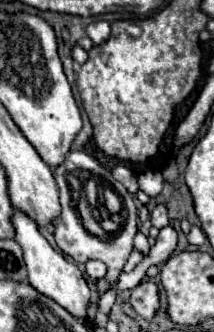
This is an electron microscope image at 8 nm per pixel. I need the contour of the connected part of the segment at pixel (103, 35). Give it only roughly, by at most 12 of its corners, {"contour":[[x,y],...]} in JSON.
{"contour":[[108,21],[88,25],[86,33],[94,45],[110,37]]}

